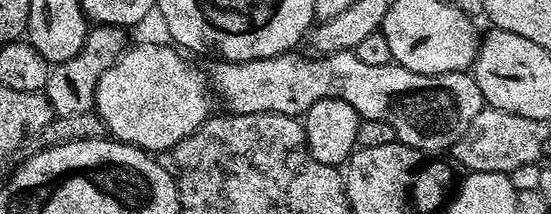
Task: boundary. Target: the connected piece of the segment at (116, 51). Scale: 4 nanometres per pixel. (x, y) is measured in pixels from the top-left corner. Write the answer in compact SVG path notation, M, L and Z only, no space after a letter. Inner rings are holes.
M93 25L86 36L86 44L74 56L65 62L55 63L48 71L48 79L43 88L43 94L48 97L48 103L53 115L82 116L93 113L96 105L96 89L102 72L106 72L115 64L126 49L125 31L118 26Z

